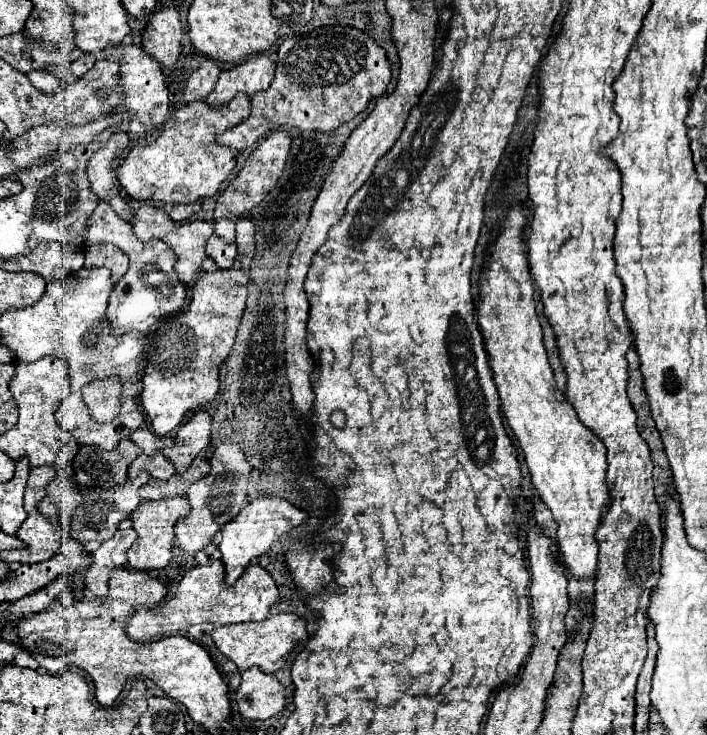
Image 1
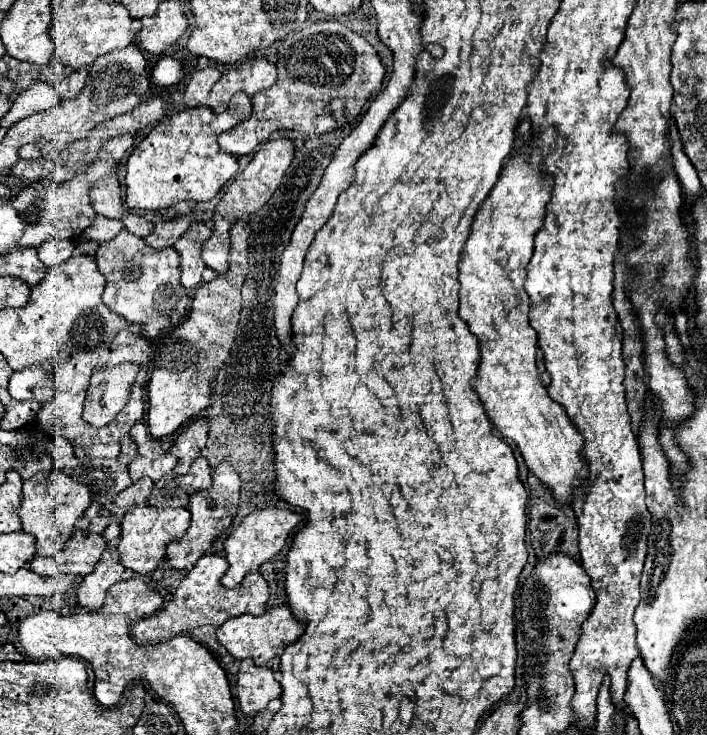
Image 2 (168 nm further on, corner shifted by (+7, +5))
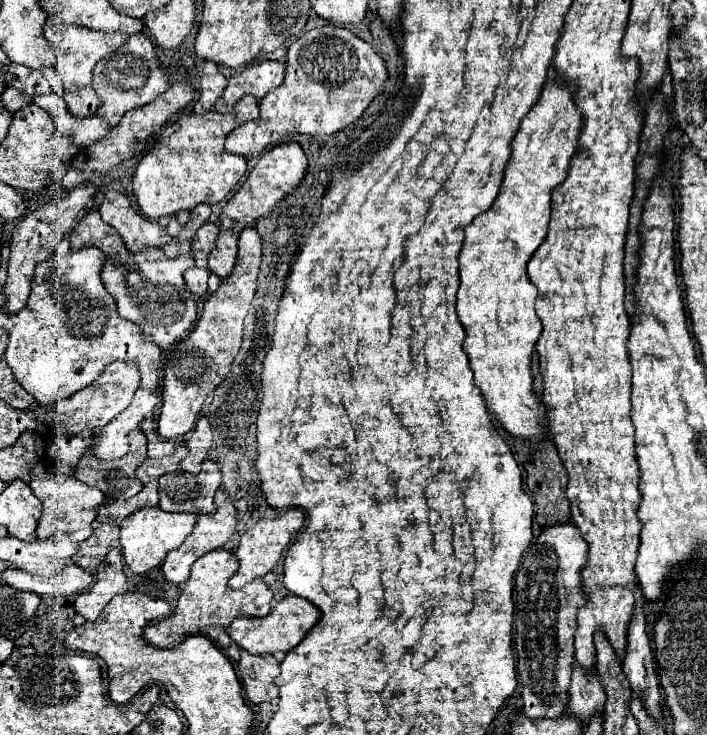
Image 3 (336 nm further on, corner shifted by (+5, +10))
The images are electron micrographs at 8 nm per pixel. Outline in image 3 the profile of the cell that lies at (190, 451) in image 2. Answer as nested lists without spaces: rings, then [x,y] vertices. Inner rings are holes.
[[[206,416],[198,418],[198,424],[192,430],[186,446],[188,446],[190,454],[180,462],[182,470],[186,470],[190,474],[198,474],[200,472],[200,464],[204,460],[208,460],[208,450],[212,446],[212,430],[210,430],[210,424],[208,424]]]

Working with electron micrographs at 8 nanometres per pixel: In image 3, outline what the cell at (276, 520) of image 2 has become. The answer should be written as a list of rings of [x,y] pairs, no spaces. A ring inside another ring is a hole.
[[[294,508],[294,510],[286,510],[280,518],[276,520],[260,520],[254,528],[250,528],[238,544],[236,556],[240,560],[240,568],[238,572],[230,578],[228,586],[230,588],[242,588],[244,584],[252,582],[254,578],[264,578],[268,572],[272,572],[280,560],[280,556],[290,548],[290,544],[294,542],[294,536],[304,528],[306,522],[305,515],[302,510]]]

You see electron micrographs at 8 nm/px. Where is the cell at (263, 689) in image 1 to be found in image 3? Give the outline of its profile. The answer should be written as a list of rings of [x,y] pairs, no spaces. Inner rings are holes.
[[[242,650],[238,670],[244,684],[244,692],[250,702],[262,704],[278,698],[278,688],[272,680],[280,674],[280,664],[272,654],[254,656]]]

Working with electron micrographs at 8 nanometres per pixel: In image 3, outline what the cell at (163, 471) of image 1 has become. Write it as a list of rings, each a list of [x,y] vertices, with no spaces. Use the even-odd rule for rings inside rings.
[[[178,446],[176,452],[174,452],[172,456],[168,456],[168,458],[162,458],[162,460],[152,460],[152,458],[148,458],[148,460],[142,464],[142,468],[138,468],[138,478],[140,478],[144,484],[148,484],[148,482],[152,482],[152,480],[158,480],[162,474],[174,472],[176,466],[178,466],[178,462],[180,462],[186,454],[188,454],[188,448],[186,448],[186,446]]]

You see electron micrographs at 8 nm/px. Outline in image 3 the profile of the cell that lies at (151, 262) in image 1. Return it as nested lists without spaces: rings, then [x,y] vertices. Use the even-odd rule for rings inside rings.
[[[150,248],[142,254],[130,254],[126,264],[106,260],[102,270],[102,284],[116,300],[118,314],[142,328],[142,334],[152,340],[160,350],[178,344],[188,336],[198,318],[198,302],[184,284],[184,272],[194,266],[192,256],[184,254],[176,260],[164,256],[160,248]]]

